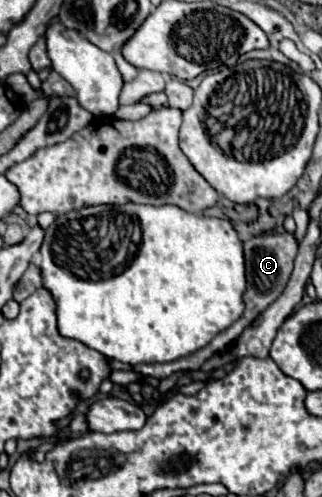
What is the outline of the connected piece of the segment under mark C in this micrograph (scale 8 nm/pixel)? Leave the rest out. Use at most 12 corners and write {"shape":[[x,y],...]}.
{"shape":[[282,232],[244,242],[246,310],[190,358],[138,364],[168,378],[198,370],[232,344],[286,288],[298,242]]}

